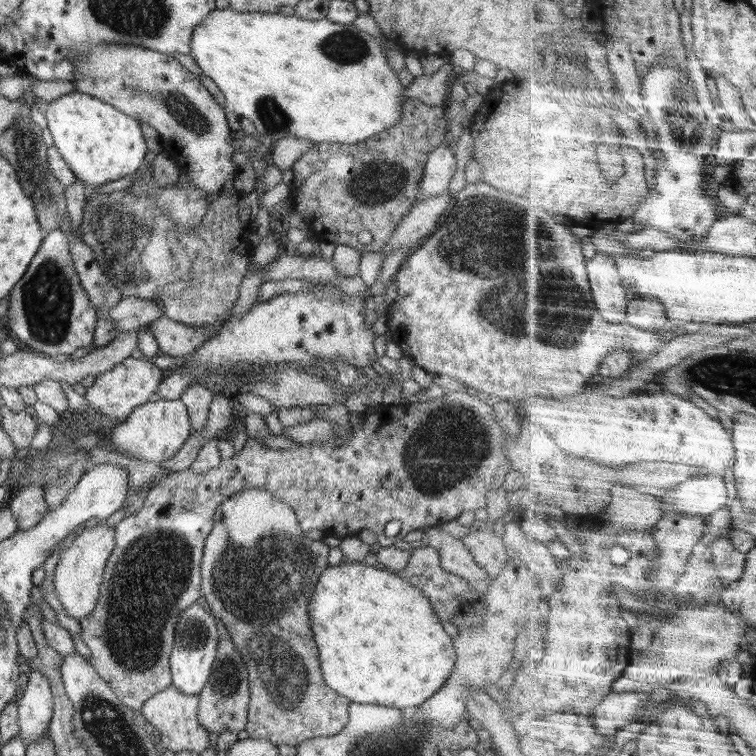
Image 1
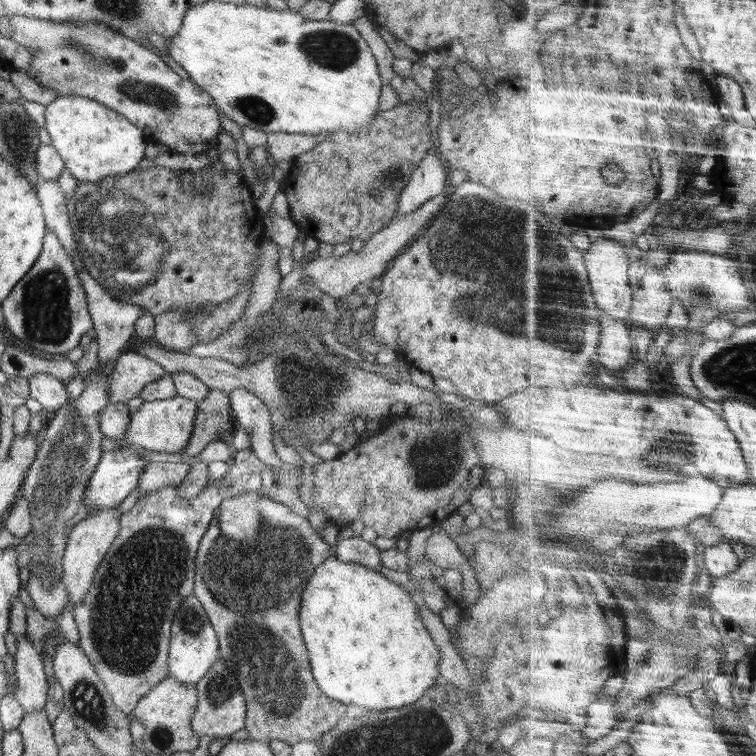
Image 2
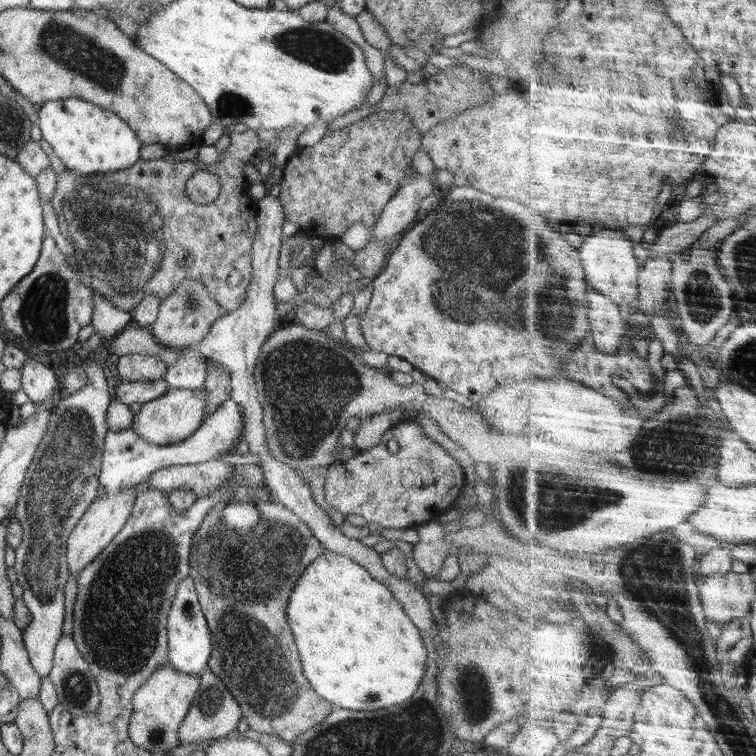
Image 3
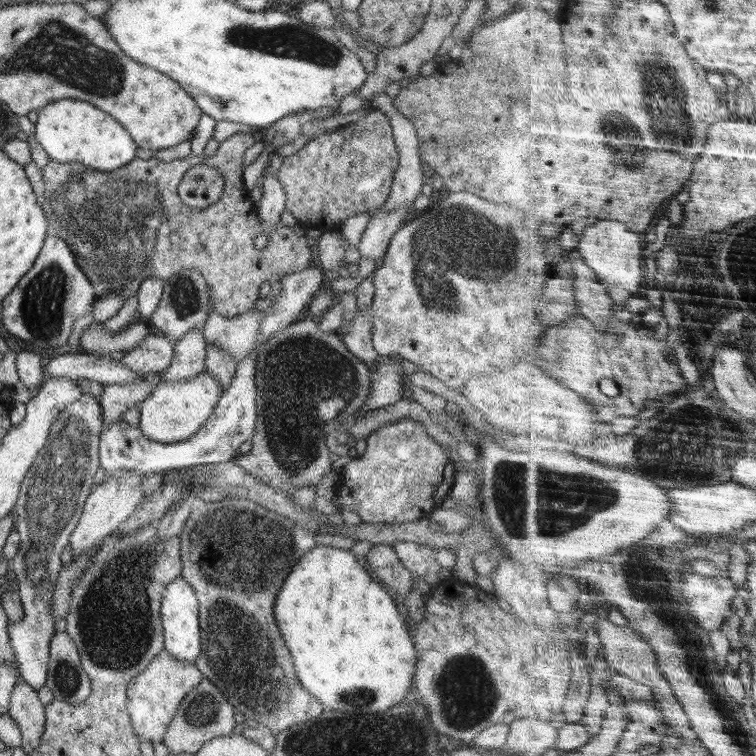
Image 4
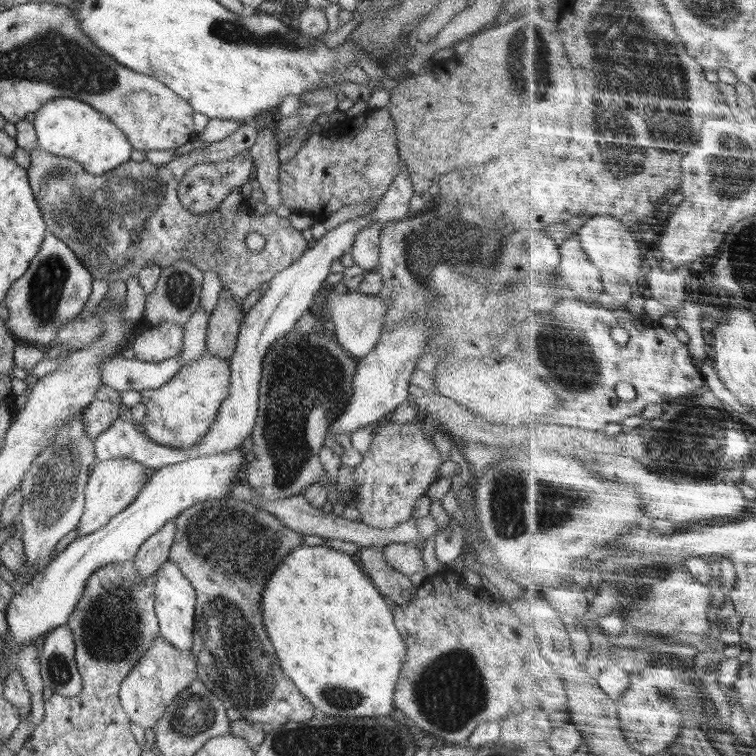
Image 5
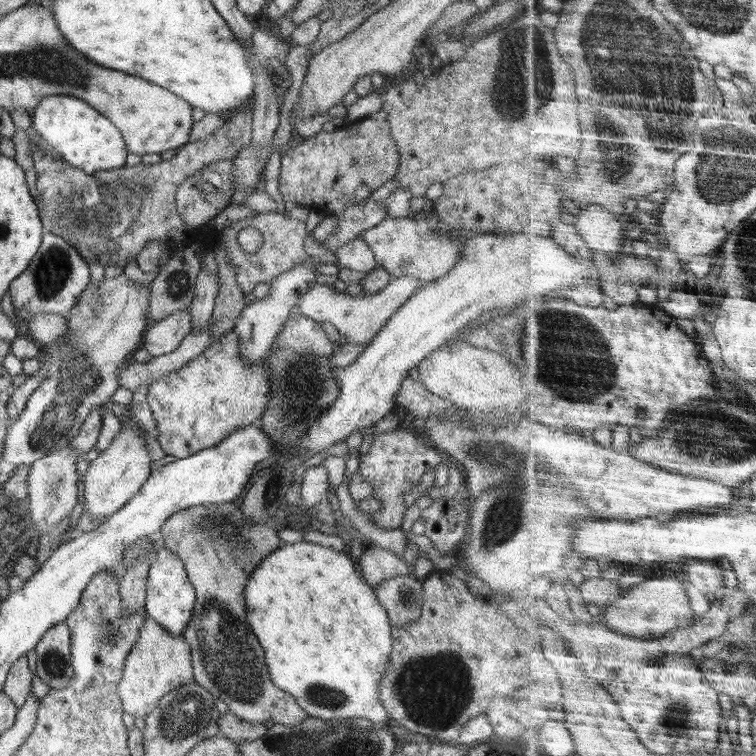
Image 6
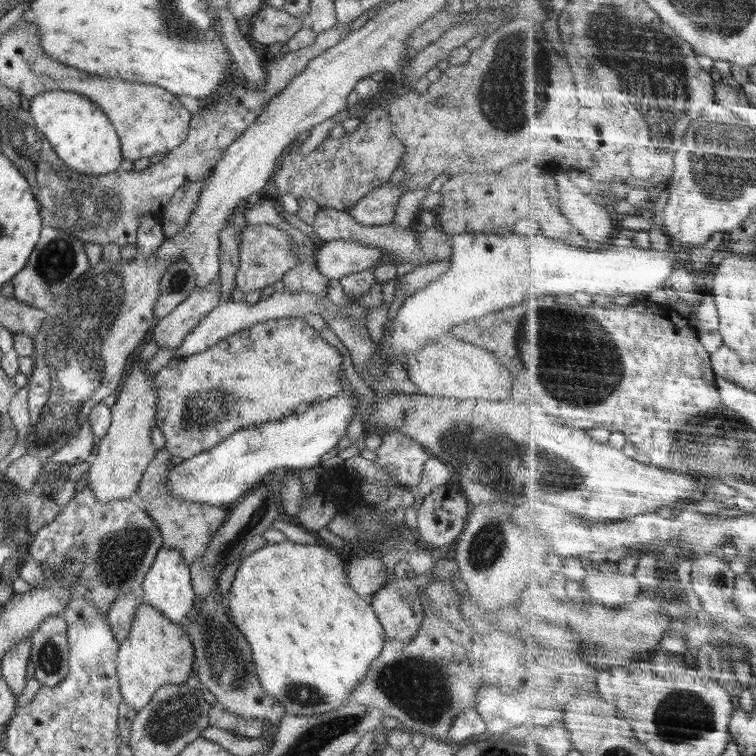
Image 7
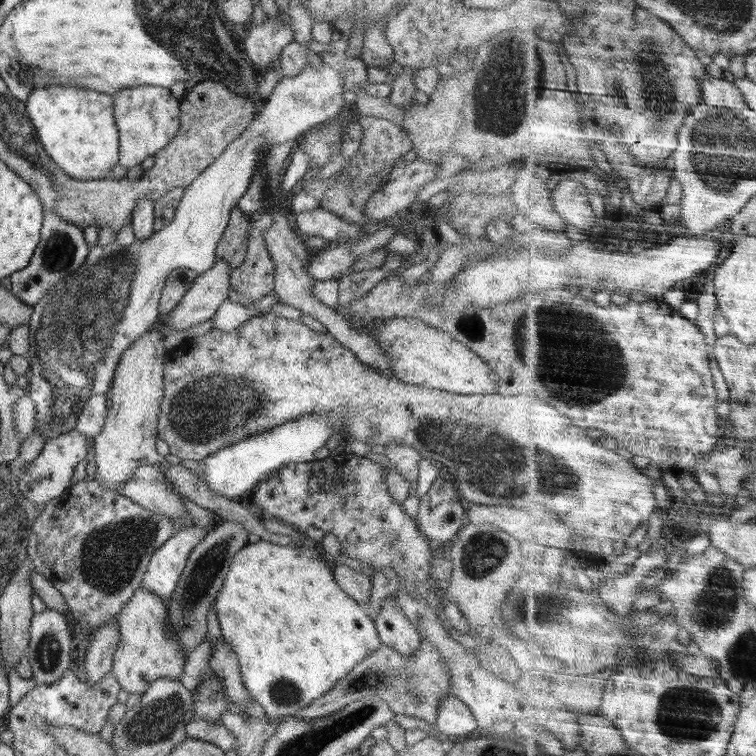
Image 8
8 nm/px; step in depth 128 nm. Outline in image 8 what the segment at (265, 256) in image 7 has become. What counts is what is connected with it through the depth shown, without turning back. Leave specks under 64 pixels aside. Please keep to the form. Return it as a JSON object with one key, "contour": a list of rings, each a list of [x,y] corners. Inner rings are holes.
{"contour":[[[260,214],[252,219],[249,228],[249,239],[247,242],[247,253],[243,263],[231,271],[231,288],[243,296],[244,300],[252,301],[262,299],[272,294],[274,286],[275,264],[266,248],[263,234],[272,226],[273,219],[268,214]]]}

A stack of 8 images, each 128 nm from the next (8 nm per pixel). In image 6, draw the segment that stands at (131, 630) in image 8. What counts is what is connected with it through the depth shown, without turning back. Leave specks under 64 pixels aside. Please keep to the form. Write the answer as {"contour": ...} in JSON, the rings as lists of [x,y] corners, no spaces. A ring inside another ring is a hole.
{"contour":[[[150,617],[140,628],[140,635],[137,636],[132,650],[124,659],[117,694],[125,712],[134,718],[144,718],[157,707],[162,696],[170,694],[176,688],[180,688],[192,680],[193,666],[189,644],[182,636],[168,634]]]}

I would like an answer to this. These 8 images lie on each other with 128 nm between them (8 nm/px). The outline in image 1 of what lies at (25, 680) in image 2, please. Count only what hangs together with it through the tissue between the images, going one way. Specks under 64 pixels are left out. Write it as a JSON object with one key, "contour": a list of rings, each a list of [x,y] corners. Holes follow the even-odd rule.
{"contour":[[[31,668],[27,681],[22,698],[17,704],[20,727],[18,735],[25,742],[25,746],[29,742],[39,741],[45,735],[54,704],[48,679],[41,672]]]}

